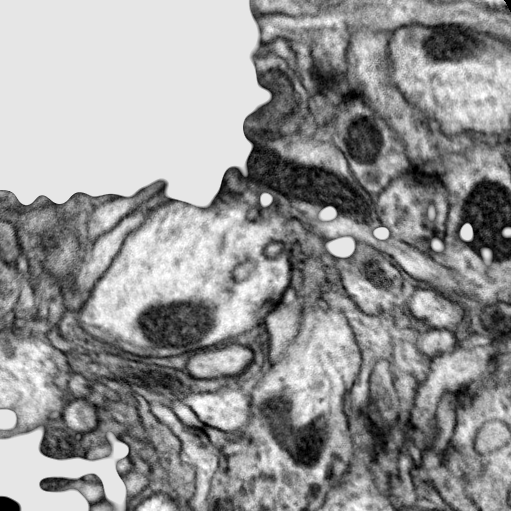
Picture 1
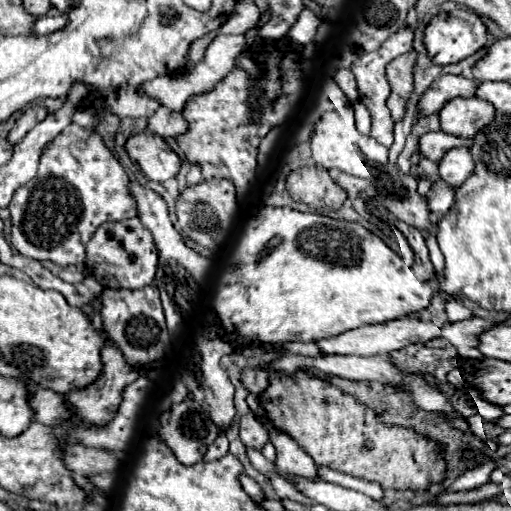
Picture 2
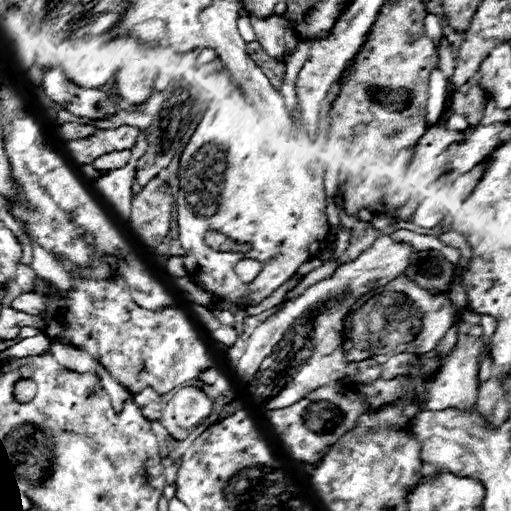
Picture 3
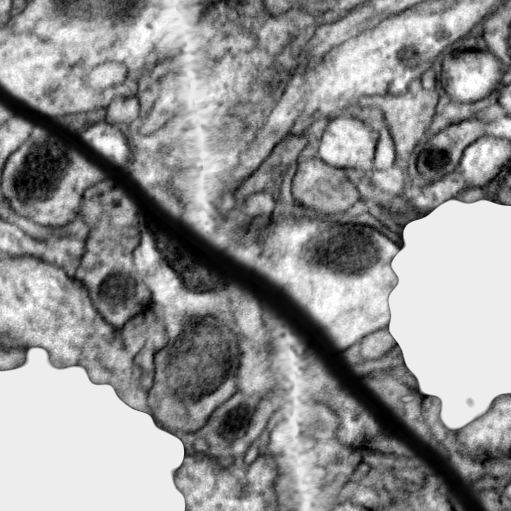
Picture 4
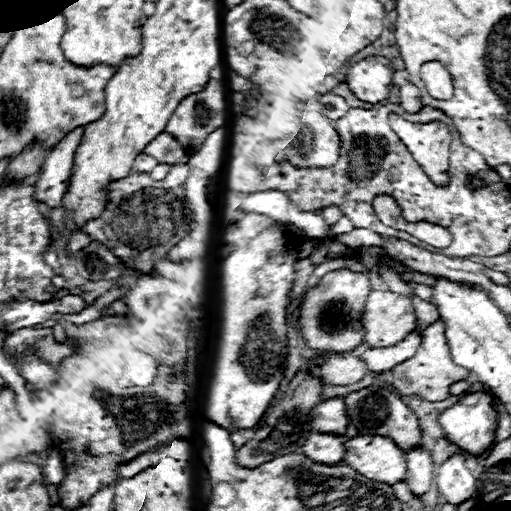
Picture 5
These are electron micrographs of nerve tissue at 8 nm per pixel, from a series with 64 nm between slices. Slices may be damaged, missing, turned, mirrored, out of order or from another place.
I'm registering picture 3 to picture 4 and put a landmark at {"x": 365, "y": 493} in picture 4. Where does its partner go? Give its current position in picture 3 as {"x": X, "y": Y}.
{"x": 472, "y": 99}

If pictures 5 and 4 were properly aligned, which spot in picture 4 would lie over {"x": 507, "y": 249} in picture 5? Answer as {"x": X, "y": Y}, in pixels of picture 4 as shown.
{"x": 290, "y": 17}

